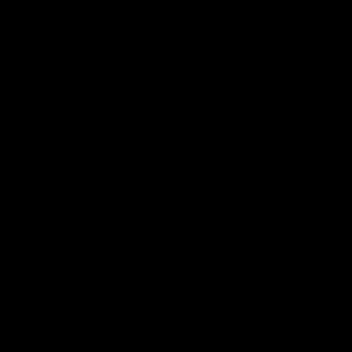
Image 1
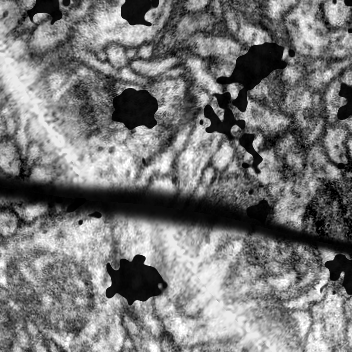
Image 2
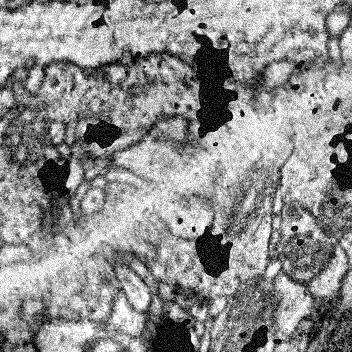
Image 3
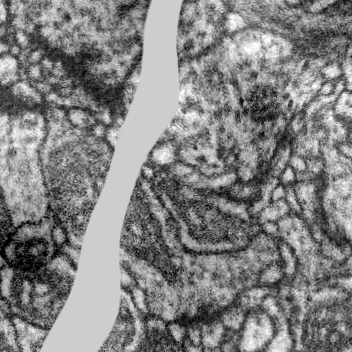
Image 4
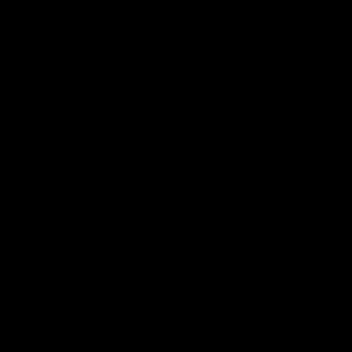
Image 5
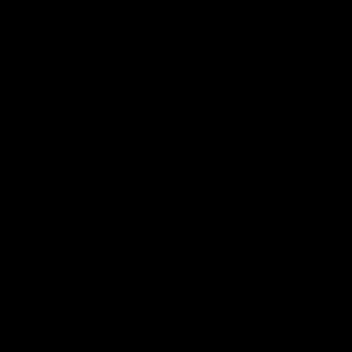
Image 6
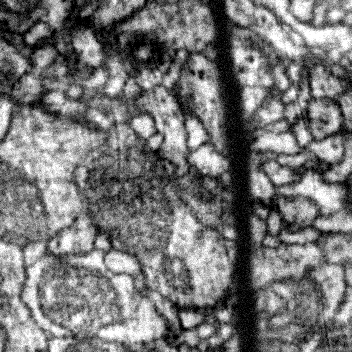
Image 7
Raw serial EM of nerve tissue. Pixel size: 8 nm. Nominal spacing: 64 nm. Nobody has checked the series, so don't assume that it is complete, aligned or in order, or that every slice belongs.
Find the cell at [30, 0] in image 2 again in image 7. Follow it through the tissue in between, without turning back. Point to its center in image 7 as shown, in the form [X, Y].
[301, 6]

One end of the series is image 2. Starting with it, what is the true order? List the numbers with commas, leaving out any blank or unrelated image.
2, 7, 4, 3

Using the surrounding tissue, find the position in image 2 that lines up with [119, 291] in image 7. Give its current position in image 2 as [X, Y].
[233, 261]

